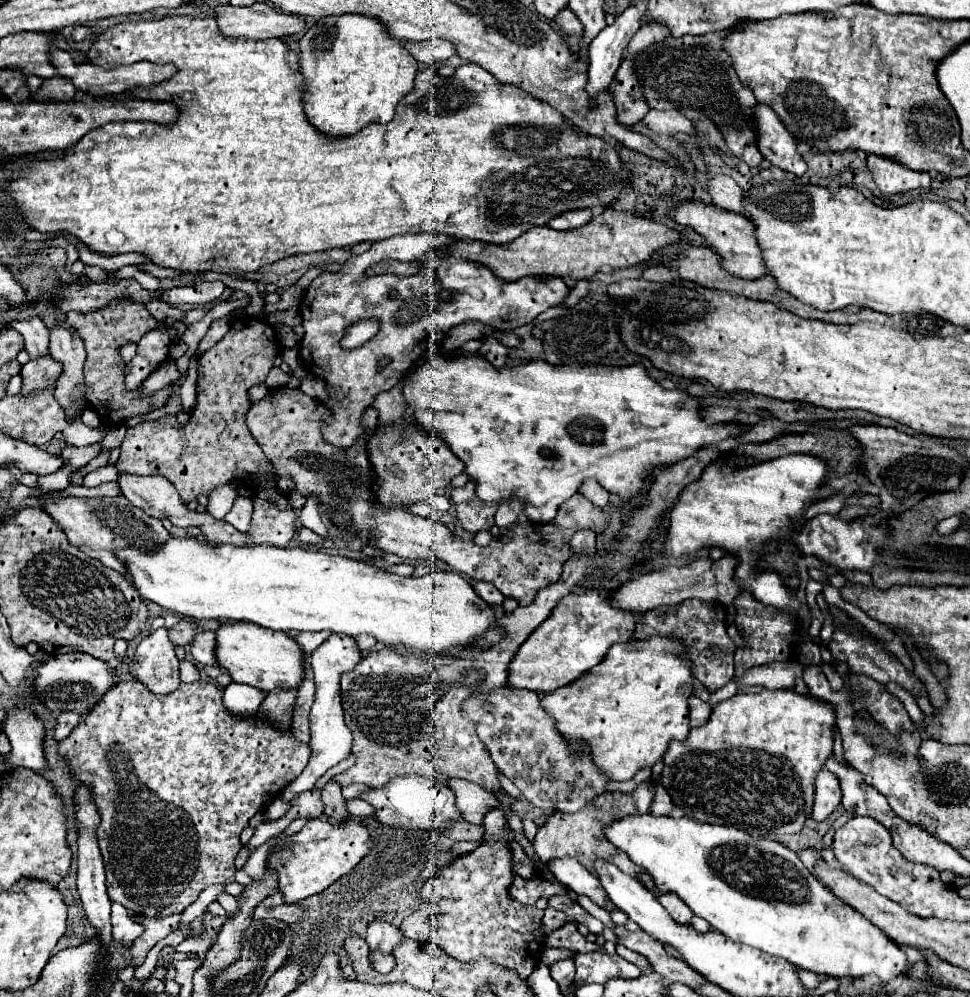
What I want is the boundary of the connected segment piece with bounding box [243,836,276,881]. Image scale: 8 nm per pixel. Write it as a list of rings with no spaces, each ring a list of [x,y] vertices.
[[[276,837],[268,839],[261,846],[252,851],[250,857],[248,858],[243,870],[252,879],[259,881],[263,878],[265,869],[266,855],[269,854],[269,849],[276,843]]]

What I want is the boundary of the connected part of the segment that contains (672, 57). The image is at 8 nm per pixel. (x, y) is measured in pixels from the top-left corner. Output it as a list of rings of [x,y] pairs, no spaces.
[[[647,46],[633,60],[643,98],[651,108],[693,108],[701,110],[715,122],[729,150],[749,166],[759,166],[763,156],[757,148],[757,100],[741,84],[733,70],[731,56],[723,46]]]

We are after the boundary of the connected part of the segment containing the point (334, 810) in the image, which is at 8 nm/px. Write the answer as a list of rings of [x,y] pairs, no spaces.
[[[327,782],[327,786],[321,790],[321,798],[325,804],[325,816],[333,826],[343,824],[351,814],[347,812],[345,806],[345,798],[341,794],[341,786],[337,786],[337,782]]]

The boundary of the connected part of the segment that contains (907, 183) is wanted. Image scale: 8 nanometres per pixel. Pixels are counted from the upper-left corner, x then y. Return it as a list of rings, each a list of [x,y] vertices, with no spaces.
[[[869,154],[867,164],[873,174],[873,180],[877,182],[883,194],[899,194],[913,188],[929,188],[931,184],[927,172],[907,170],[905,166],[891,158],[877,158],[875,154]]]

